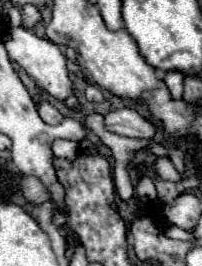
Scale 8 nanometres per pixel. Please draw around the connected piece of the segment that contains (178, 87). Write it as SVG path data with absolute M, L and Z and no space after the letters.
M176 70L164 74L164 82L170 88L170 94L174 98L180 98L182 96L182 78L184 78L184 74L182 72L176 72Z

